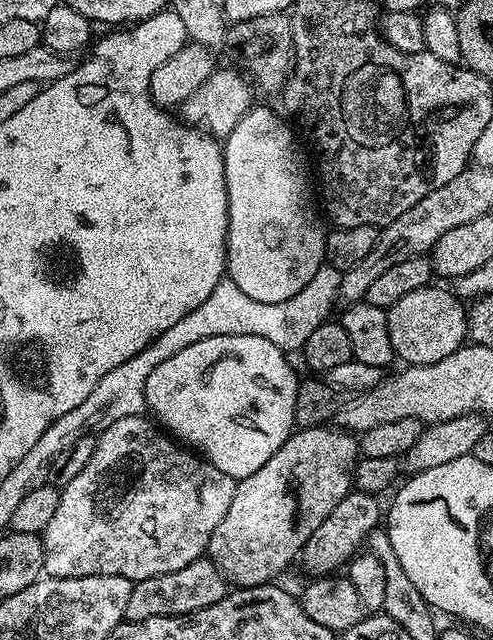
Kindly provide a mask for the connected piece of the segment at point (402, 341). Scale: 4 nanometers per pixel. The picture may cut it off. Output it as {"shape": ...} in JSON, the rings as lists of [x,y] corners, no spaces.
{"shape":[[[434,288],[417,289],[404,295],[386,314],[395,358],[407,366],[440,363],[440,359],[448,359],[452,351],[467,344],[467,306],[449,288]]]}

